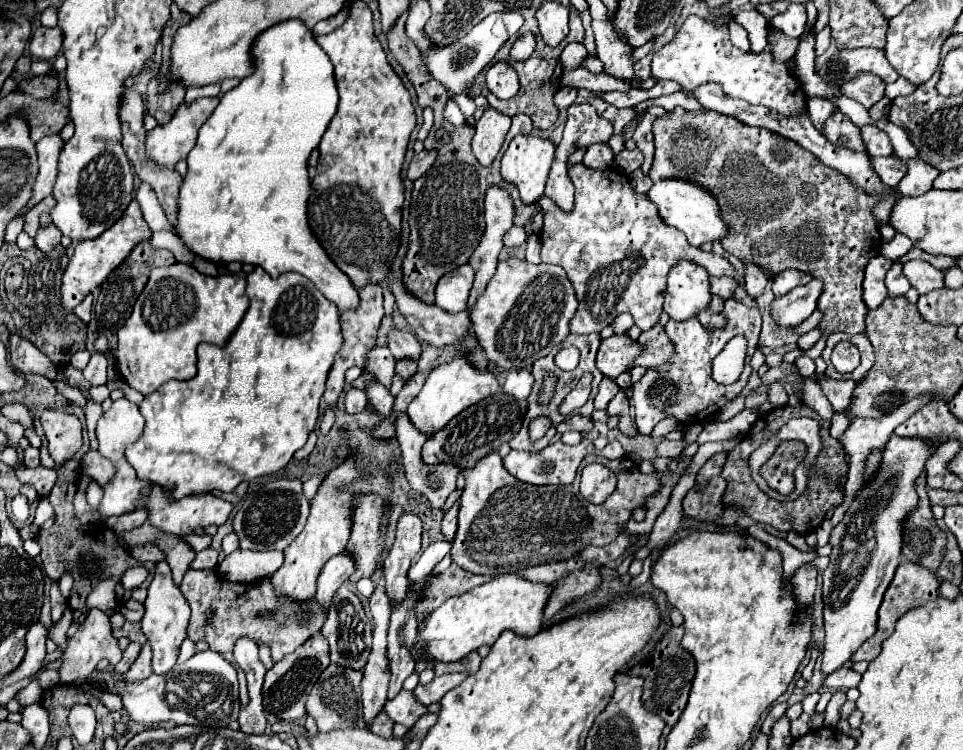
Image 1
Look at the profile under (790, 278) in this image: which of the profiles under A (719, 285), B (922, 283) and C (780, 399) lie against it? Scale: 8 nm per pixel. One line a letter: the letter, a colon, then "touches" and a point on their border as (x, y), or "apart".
A: apart
B: apart
C: apart

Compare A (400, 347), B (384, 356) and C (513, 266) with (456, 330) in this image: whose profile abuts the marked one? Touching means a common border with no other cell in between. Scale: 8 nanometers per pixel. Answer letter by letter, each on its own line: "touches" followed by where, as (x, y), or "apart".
A: touches (415, 336)
B: apart
C: touches (469, 319)

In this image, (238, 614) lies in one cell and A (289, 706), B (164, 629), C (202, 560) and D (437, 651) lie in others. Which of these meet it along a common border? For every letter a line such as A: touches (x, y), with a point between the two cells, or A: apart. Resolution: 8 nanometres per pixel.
A: touches (298, 646)
B: touches (188, 605)
C: touches (202, 569)
D: apart

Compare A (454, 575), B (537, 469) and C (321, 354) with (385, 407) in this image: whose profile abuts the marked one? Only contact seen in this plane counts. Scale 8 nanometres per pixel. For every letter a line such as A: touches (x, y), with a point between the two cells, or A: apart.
A: apart
B: apart
C: apart

